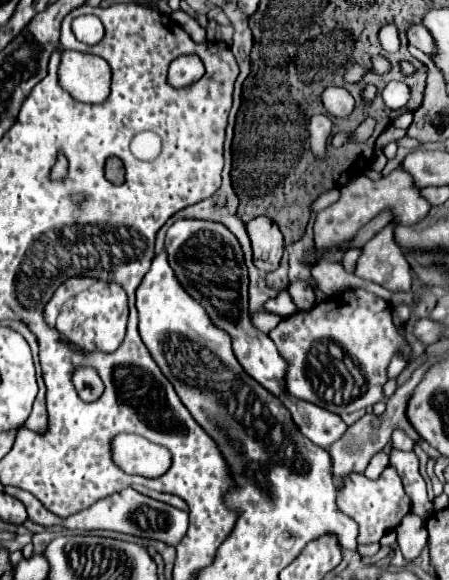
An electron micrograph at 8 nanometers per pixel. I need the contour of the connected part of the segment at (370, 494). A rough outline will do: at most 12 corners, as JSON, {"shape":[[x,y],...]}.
{"shape":[[391,465],[375,481],[347,475],[337,507],[377,543],[411,511]]}

